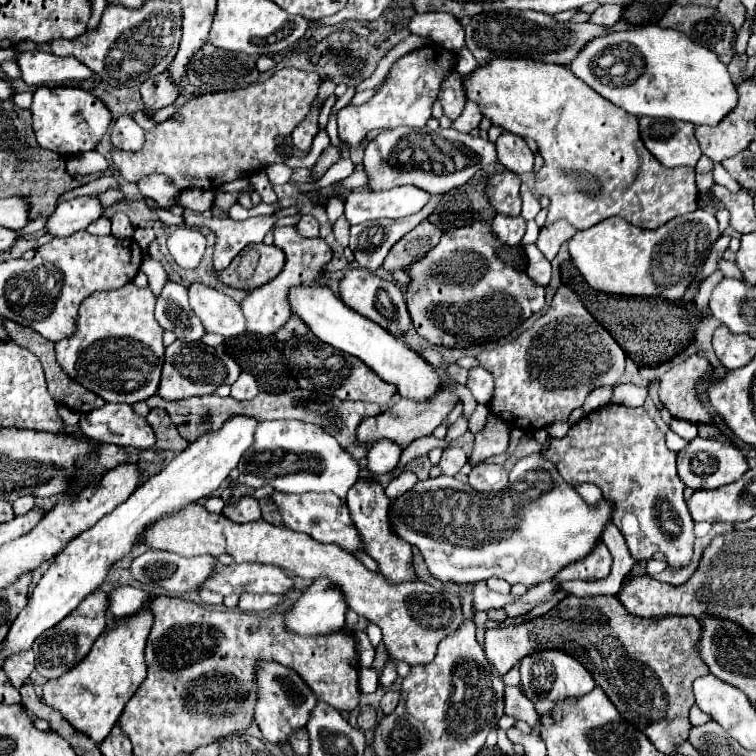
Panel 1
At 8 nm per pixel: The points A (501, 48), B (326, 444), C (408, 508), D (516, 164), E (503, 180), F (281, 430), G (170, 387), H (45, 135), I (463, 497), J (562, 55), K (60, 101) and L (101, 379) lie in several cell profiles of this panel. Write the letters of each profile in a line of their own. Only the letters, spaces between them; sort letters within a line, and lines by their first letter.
A J
B F
C I
D
E
G
H K
L

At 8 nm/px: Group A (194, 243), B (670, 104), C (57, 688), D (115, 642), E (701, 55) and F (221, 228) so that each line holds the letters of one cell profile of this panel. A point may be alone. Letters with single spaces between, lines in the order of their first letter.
A
B E
C D
F

